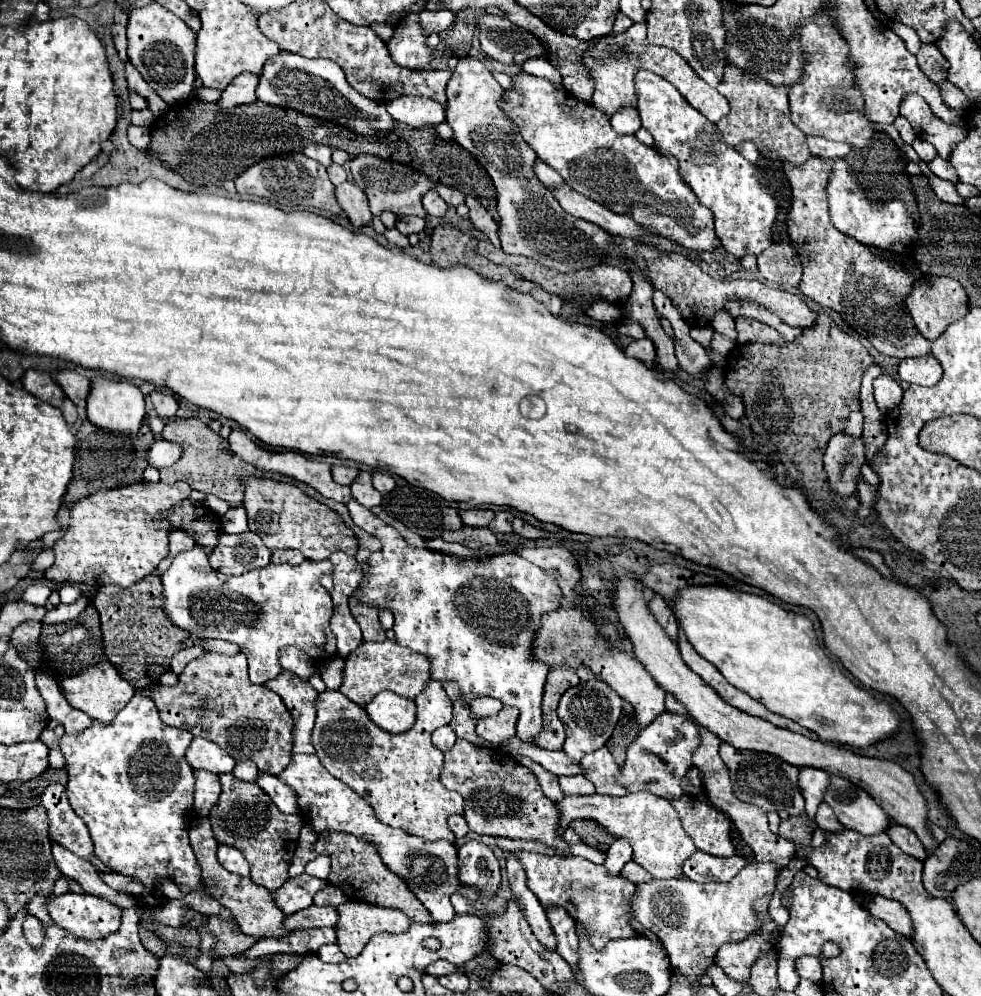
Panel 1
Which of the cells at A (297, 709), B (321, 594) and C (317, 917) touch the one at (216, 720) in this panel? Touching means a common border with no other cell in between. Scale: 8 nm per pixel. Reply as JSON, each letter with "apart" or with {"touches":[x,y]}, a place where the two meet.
{"A":{"touches":[287,711]},"B":{"touches":[247,670]},"C":"apart"}

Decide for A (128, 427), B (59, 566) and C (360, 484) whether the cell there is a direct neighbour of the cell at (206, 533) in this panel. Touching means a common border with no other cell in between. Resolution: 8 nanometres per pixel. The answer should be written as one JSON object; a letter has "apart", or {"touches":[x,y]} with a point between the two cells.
{"A":"apart","B":{"touches":[172,506]},"C":"apart"}

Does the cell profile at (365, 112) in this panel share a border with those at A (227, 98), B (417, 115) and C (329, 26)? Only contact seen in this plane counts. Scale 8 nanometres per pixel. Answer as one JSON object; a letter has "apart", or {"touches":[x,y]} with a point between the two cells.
{"A":{"touches":[257,86]},"B":{"touches":[391,114]},"C":{"touches":[340,68]}}

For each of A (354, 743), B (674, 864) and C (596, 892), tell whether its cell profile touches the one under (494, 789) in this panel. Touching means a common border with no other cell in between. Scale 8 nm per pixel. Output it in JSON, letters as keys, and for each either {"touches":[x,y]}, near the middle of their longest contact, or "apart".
{"A":{"touches":[448,788]},"B":{"touches":[560,815]},"C":{"touches":[562,856]}}

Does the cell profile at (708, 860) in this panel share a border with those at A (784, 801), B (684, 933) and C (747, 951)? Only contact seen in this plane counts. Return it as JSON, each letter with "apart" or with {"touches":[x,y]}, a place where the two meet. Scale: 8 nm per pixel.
{"A":"apart","B":{"touches":[717,881]},"C":"apart"}

